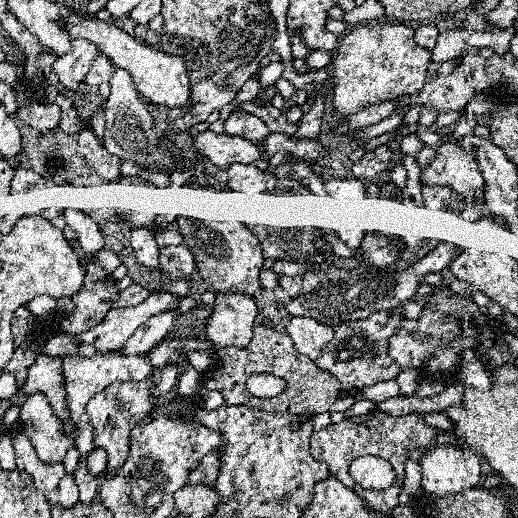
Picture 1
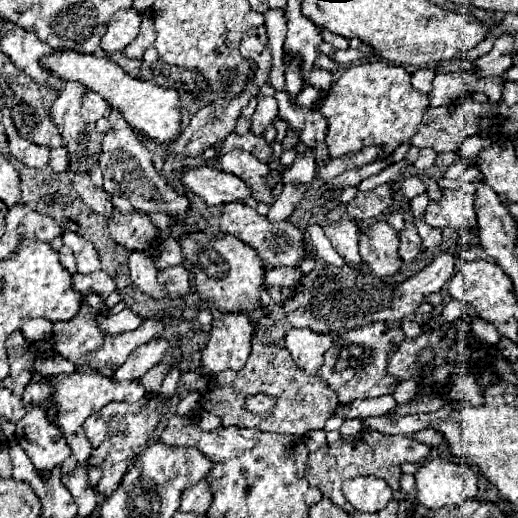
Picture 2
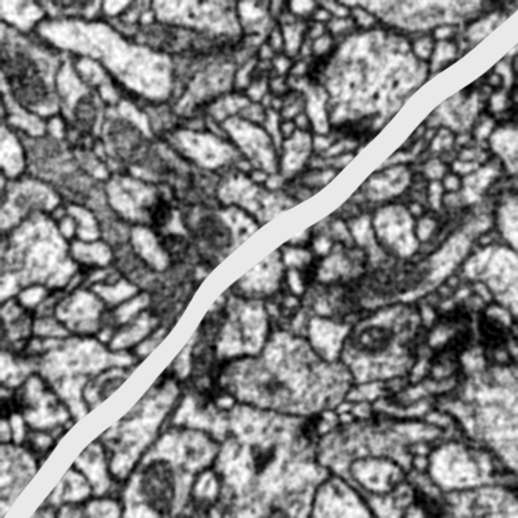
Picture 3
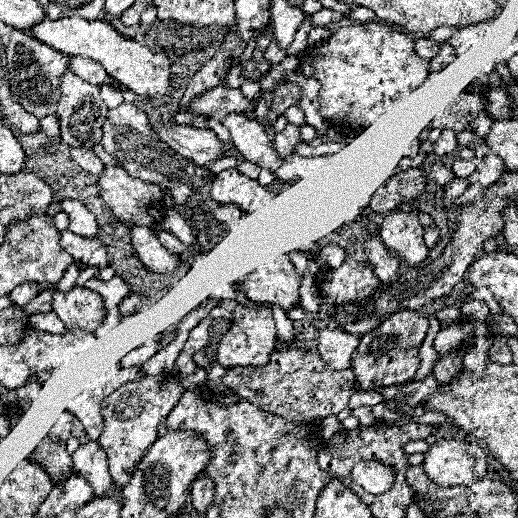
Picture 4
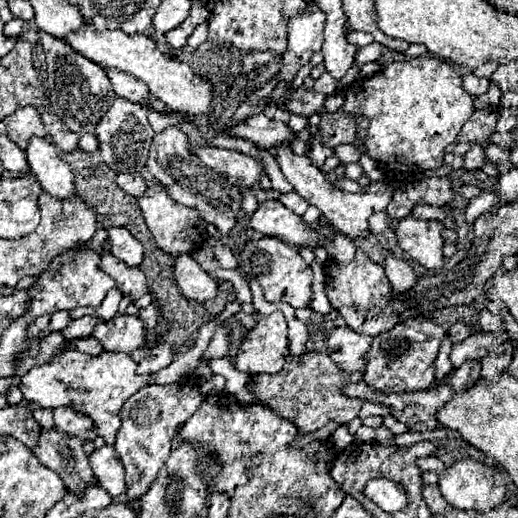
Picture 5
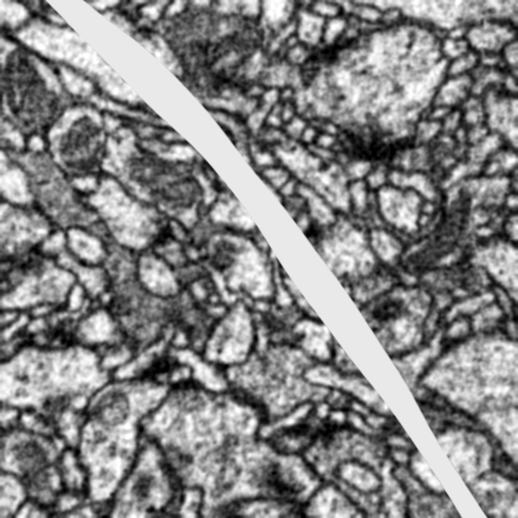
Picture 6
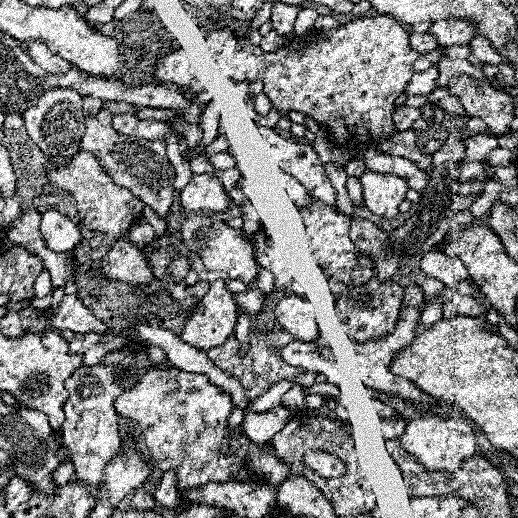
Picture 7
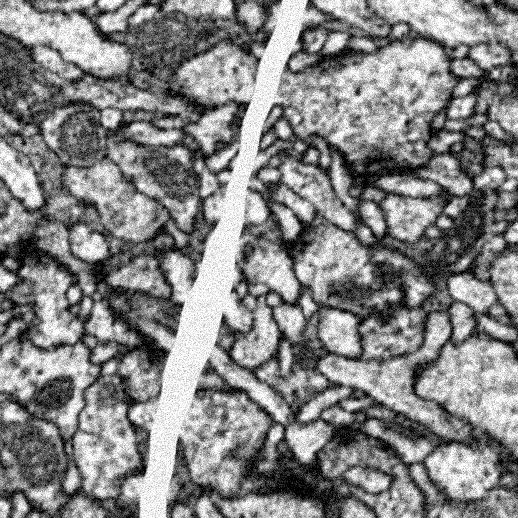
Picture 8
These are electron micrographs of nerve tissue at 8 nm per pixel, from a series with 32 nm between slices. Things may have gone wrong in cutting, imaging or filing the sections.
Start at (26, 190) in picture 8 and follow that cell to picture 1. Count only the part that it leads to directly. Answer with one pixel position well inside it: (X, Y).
(1, 131)

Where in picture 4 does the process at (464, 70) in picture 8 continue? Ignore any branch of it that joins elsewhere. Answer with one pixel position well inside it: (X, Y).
(427, 49)

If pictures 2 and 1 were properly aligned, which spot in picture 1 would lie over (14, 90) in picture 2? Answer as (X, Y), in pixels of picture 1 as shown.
(20, 49)

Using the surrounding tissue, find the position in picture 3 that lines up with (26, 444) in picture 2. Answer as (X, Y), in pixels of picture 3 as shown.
(23, 409)

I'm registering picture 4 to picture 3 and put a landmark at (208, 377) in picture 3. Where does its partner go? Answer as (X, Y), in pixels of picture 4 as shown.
(209, 378)

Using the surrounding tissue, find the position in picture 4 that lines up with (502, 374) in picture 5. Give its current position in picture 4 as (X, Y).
(486, 357)

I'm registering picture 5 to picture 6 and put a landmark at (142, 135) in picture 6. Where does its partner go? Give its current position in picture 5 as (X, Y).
(190, 139)

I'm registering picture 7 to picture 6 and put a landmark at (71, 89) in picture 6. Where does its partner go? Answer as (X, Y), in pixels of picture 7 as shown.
(48, 68)

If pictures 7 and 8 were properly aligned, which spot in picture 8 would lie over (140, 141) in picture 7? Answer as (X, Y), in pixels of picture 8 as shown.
(161, 149)

